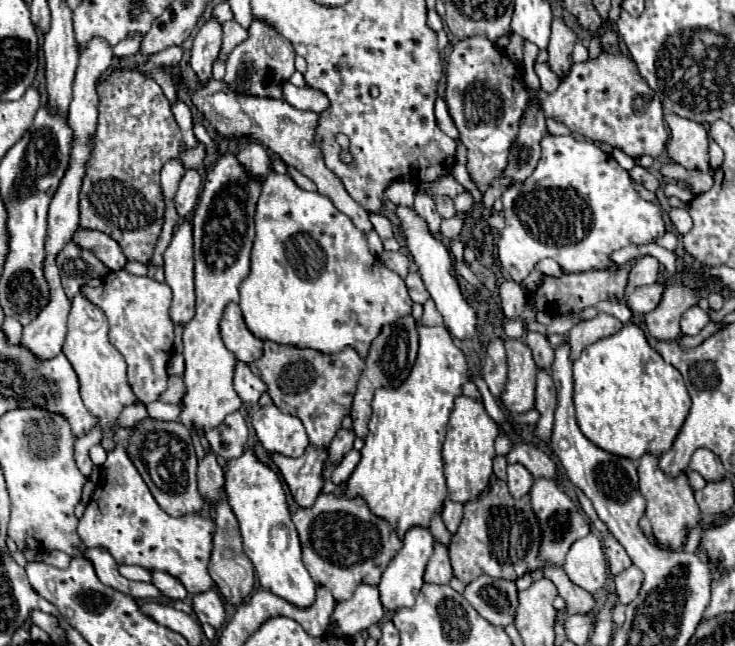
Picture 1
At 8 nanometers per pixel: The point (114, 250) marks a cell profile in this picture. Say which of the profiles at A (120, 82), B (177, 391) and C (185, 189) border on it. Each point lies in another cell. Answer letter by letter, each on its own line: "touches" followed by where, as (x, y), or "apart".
A: touches (109, 237)
B: apart
C: apart

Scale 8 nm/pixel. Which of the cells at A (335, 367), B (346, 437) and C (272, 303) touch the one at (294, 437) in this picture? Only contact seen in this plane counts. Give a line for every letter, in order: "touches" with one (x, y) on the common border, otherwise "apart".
A: touches (297, 417)
B: apart
C: apart

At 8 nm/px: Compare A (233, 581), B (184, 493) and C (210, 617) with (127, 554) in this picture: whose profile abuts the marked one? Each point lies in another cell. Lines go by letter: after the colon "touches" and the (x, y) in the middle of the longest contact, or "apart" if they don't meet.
A: touches (211, 550)
B: touches (147, 485)
C: touches (200, 589)

